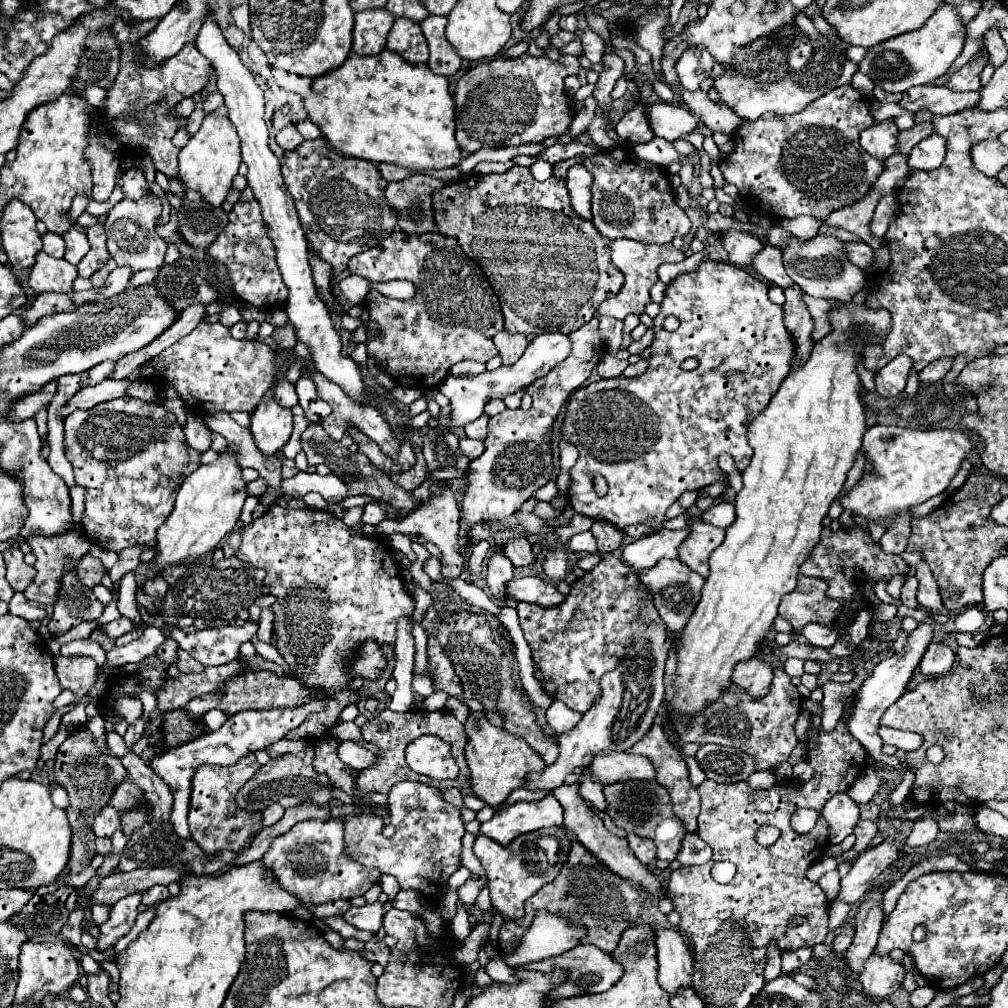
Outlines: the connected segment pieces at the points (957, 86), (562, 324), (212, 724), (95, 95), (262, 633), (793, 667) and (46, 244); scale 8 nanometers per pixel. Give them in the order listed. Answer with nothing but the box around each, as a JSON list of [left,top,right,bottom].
[[945,47,989,91],[433,165,623,335],[203,709,228,732],[83,85,107,109],[257,609,273,643],[784,658,804,678],[43,233,65,257]]

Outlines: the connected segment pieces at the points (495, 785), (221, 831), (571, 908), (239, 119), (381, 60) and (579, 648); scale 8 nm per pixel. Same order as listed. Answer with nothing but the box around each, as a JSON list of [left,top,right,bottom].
[[465,711,545,809],[189,755,261,853],[499,841,643,953],[195,13,371,403],[305,49,463,173],[517,555,641,713]]

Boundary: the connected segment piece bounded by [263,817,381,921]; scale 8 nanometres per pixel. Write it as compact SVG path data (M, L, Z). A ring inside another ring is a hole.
M343 817L337 819L307 819L291 827L285 835L279 835L273 839L269 851L263 857L263 863L275 873L279 883L285 891L289 891L293 897L301 901L301 906L290 914L305 921L311 920L313 914L305 907L305 904L327 903L333 899L353 899L357 895L365 895L367 889L371 889L381 873L377 869L363 867L355 861L351 861L343 849Z

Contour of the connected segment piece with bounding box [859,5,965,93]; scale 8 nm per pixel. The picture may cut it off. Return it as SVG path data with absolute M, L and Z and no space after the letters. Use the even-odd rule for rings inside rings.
M941 5L921 29L897 35L873 49L859 63L859 71L865 73L875 85L889 93L903 93L915 85L933 83L937 77L945 75L953 61L959 57L965 43L965 27L957 15L957 7Z

